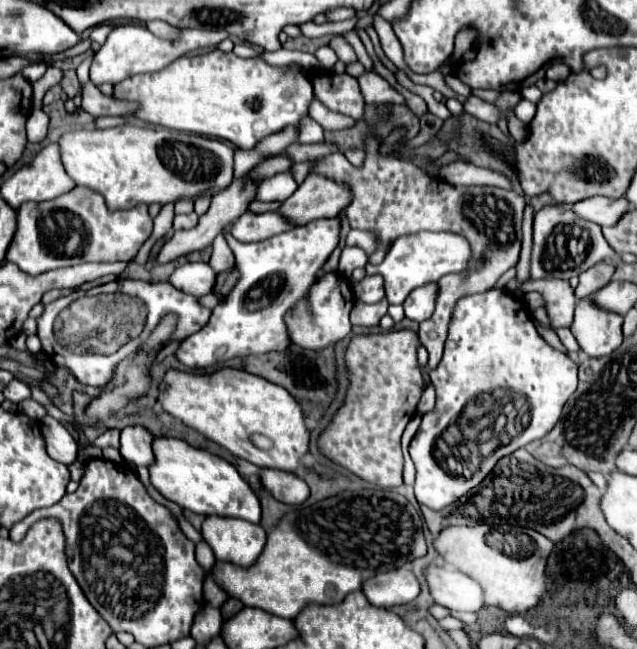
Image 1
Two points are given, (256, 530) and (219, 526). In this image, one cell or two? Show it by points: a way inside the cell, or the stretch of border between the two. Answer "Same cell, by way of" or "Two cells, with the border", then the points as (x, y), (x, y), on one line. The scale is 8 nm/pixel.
Same cell, by way of (238, 526)

